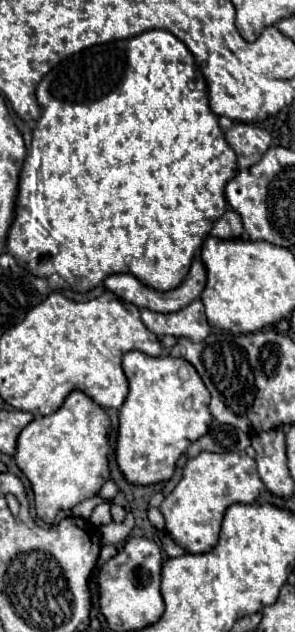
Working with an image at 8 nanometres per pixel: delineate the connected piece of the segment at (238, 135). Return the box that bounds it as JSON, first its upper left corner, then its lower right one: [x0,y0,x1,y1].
[225,122,271,168]

